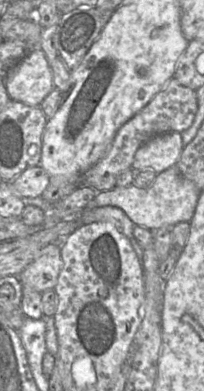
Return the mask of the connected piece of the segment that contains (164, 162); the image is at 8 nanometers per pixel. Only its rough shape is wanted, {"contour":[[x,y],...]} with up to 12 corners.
{"contour":[[179,132],[155,136],[136,151],[131,169],[158,174],[176,166]]}

